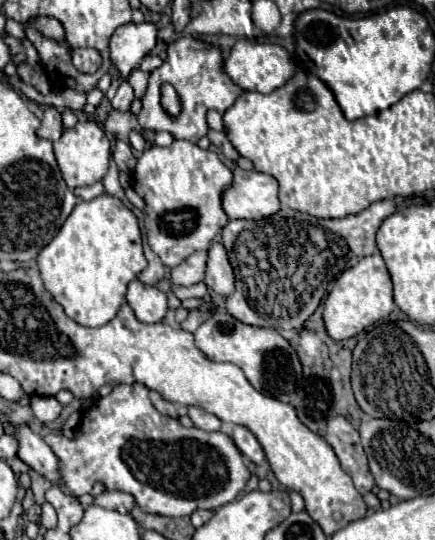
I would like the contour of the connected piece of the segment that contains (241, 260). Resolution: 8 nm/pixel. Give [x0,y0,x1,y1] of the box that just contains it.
[222,197,406,329]

